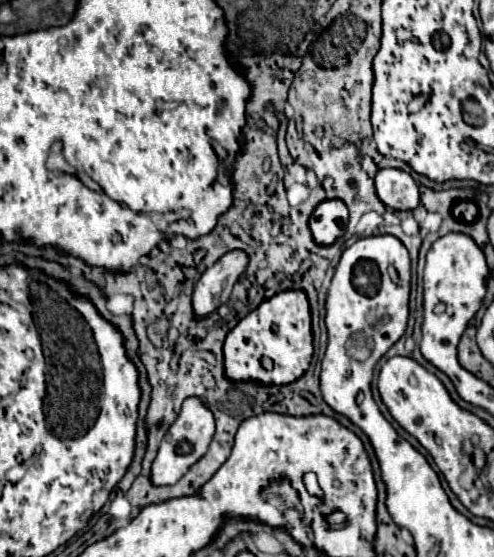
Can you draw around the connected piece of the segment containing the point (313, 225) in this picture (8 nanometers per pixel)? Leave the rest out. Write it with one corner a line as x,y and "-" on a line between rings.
340,199
322,201
310,215
310,231
318,245
332,245
348,223
348,209

